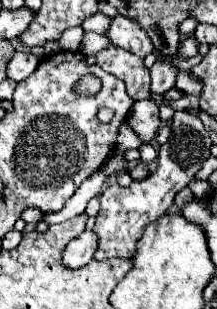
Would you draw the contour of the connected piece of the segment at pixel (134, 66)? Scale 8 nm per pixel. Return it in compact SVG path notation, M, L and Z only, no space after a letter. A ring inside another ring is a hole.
M111 46L100 50L95 55L95 59L103 71L119 77L127 85L127 91L135 101L149 99L153 95L151 93L151 71L145 67L143 59L137 57L135 53Z

